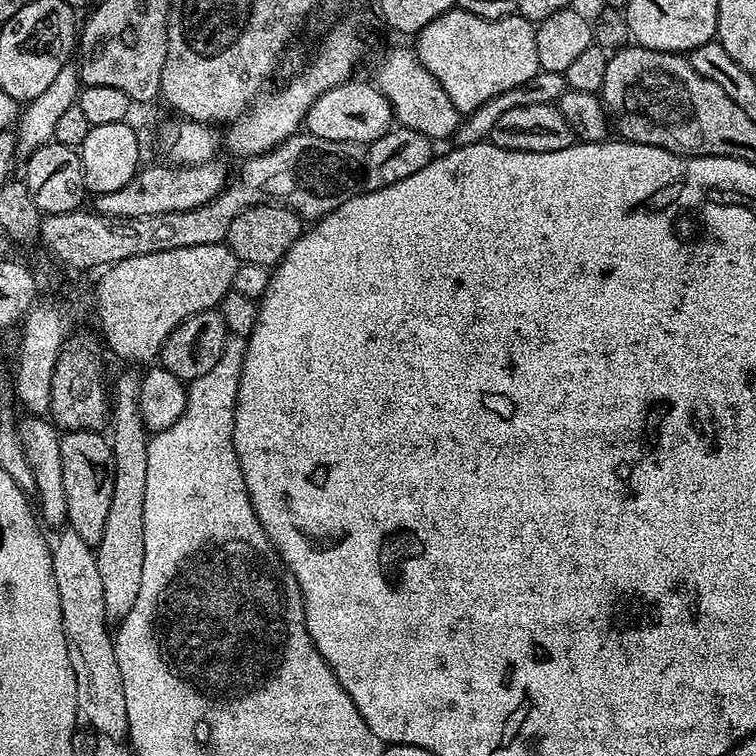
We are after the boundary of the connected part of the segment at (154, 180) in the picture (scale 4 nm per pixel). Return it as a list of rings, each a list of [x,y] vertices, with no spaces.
[[[213,158],[205,164],[191,166],[167,166],[168,168],[141,167],[122,190],[114,190],[110,194],[96,196],[95,211],[104,216],[118,218],[146,218],[158,214],[170,214],[182,210],[194,210],[206,202],[210,202],[220,192],[223,192],[230,183],[230,168],[219,164],[219,159]]]

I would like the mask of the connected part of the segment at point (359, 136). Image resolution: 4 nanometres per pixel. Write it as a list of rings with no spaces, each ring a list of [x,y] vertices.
[[[360,78],[347,80],[334,90],[326,90],[314,106],[310,106],[306,128],[311,135],[326,138],[330,142],[354,142],[369,145],[394,127],[390,102],[381,94],[375,83],[363,84]]]

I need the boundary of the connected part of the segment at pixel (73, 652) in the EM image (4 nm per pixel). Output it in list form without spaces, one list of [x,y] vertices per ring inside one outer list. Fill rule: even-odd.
[[[65,527],[63,530],[57,531],[55,533],[56,541],[53,539],[51,541],[50,547],[52,549],[52,569],[54,570],[54,586],[58,586],[58,602],[62,606],[62,624],[63,624],[63,634],[66,635],[66,646],[67,650],[69,651],[69,657],[70,657],[70,666],[73,667],[74,671],[74,678],[75,678],[75,702],[76,702],[76,710],[77,715],[84,721],[84,719],[89,723],[87,724],[94,732],[96,732],[97,735],[102,735],[106,737],[110,737],[114,741],[121,741],[122,739],[125,739],[128,734],[128,728],[129,728],[129,720],[126,718],[126,694],[123,689],[122,685],[122,672],[120,671],[118,667],[118,660],[117,660],[117,654],[116,654],[116,648],[115,648],[115,641],[110,629],[109,621],[106,620],[105,614],[106,614],[106,604],[102,602],[102,581],[100,576],[98,575],[98,562],[96,561],[96,553],[94,551],[93,545],[87,544],[86,542],[82,542],[82,538],[79,537],[78,533],[73,530],[73,528]]]

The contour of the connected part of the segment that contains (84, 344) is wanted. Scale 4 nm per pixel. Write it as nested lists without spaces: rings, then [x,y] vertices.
[[[76,334],[69,335],[67,341],[63,347],[63,352],[60,353],[59,358],[57,358],[57,364],[54,366],[53,372],[53,382],[50,384],[50,416],[51,419],[54,421],[57,429],[60,430],[67,430],[70,432],[100,432],[101,429],[109,423],[110,420],[110,388],[109,385],[106,383],[104,385],[104,364],[100,361],[100,348],[102,352],[102,344],[99,339],[96,340],[92,336],[76,336]]]

